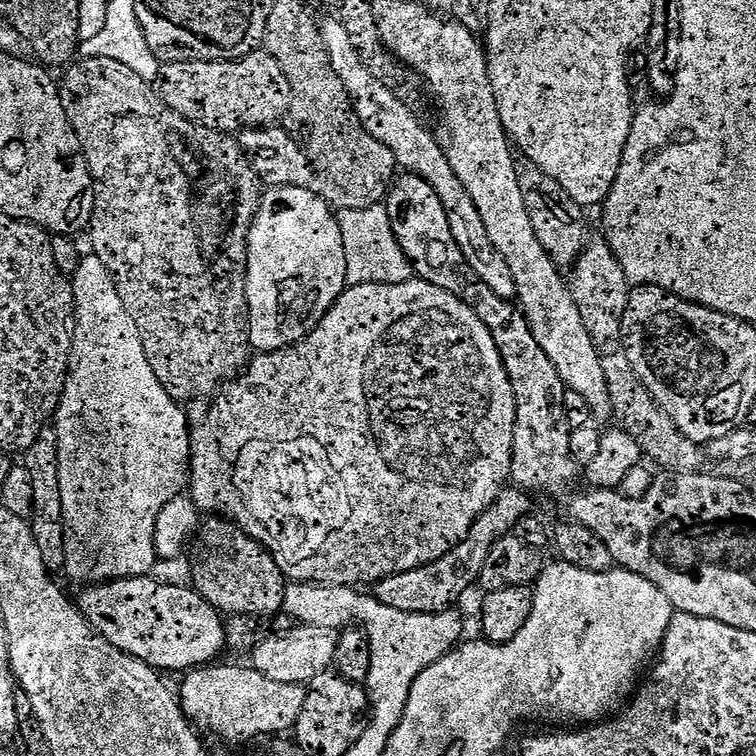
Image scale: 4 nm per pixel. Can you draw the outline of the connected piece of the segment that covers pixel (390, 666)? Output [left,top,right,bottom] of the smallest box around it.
[352,590,464,738]

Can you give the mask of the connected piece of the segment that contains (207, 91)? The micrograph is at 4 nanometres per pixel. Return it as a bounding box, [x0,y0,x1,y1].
[154,50,292,134]

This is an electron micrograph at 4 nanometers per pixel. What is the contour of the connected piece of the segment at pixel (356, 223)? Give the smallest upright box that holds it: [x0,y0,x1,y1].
[338,204,412,284]

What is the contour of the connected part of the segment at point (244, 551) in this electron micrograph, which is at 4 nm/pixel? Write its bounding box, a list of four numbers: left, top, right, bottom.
[188,516,288,618]

